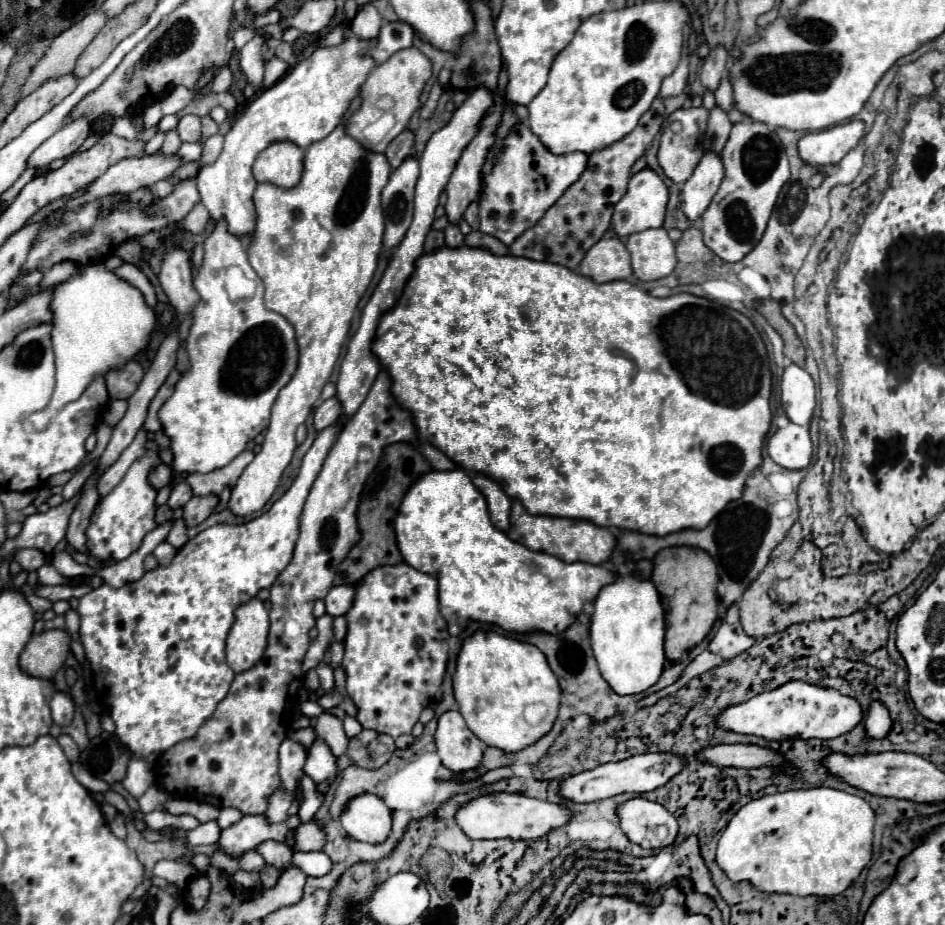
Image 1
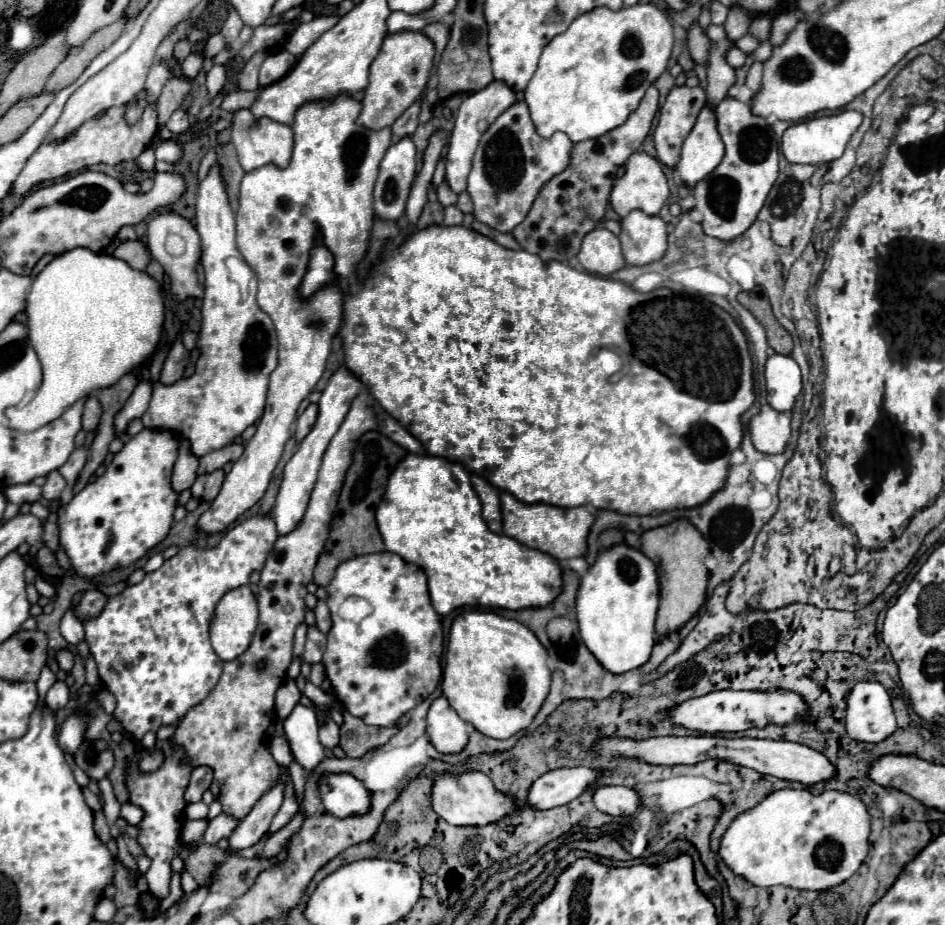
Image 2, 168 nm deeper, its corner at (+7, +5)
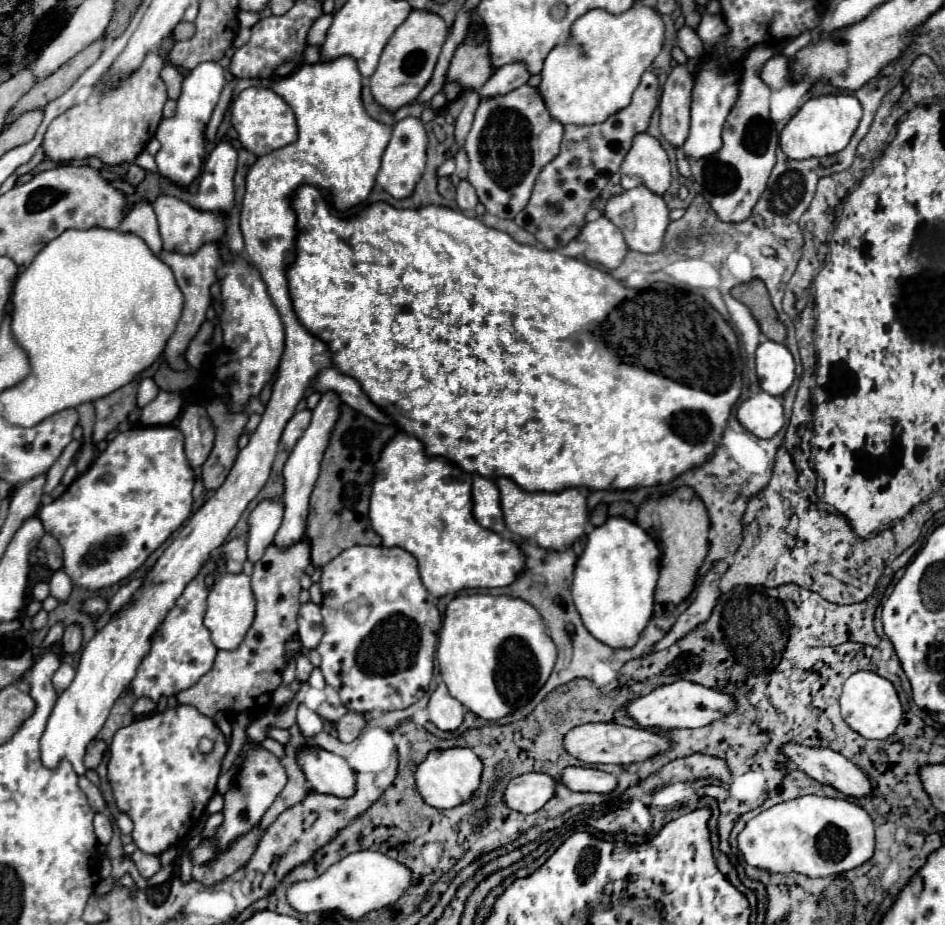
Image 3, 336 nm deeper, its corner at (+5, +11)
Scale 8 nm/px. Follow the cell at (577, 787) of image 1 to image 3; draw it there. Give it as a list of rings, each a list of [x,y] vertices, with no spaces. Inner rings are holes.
[[[523,774],[513,778],[505,792],[503,802],[515,812],[533,814],[555,794],[555,782],[547,774]]]

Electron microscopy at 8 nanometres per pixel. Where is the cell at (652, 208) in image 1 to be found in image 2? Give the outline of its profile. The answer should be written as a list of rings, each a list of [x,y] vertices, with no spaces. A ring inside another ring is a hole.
[[[635,152],[629,156],[629,160],[625,164],[625,174],[621,178],[617,178],[609,204],[619,214],[619,218],[625,218],[633,210],[641,210],[649,216],[655,216],[661,210],[661,206],[667,202],[667,198],[669,198],[669,186],[667,186],[667,178],[661,170],[659,160],[651,158],[645,152]]]

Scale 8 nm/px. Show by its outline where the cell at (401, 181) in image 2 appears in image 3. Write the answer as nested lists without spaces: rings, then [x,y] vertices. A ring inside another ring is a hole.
[[[407,116],[403,120],[399,120],[393,126],[393,136],[385,148],[383,160],[381,160],[381,168],[377,174],[377,186],[381,186],[385,192],[389,192],[393,198],[405,198],[413,192],[415,184],[419,182],[425,162],[427,162],[427,132],[425,126],[419,118]]]

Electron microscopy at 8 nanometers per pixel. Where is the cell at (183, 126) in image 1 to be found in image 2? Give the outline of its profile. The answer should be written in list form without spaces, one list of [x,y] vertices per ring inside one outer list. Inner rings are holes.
[[[175,110],[167,122],[167,128],[171,130],[173,136],[181,136],[185,134],[189,128],[191,128],[191,122],[189,122],[189,116],[185,110]]]

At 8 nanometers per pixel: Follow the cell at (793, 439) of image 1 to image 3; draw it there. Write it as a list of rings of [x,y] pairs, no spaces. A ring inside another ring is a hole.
[[[757,392],[737,408],[737,420],[759,438],[773,438],[785,424],[783,402],[779,396]]]

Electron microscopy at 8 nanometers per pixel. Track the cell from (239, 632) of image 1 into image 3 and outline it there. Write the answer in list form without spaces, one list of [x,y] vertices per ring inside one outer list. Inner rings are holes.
[[[225,572],[219,580],[215,580],[207,596],[207,610],[203,622],[211,632],[213,644],[221,650],[235,650],[235,646],[239,646],[239,642],[245,638],[253,618],[255,618],[255,598],[251,594],[249,576],[243,572],[239,574]]]

